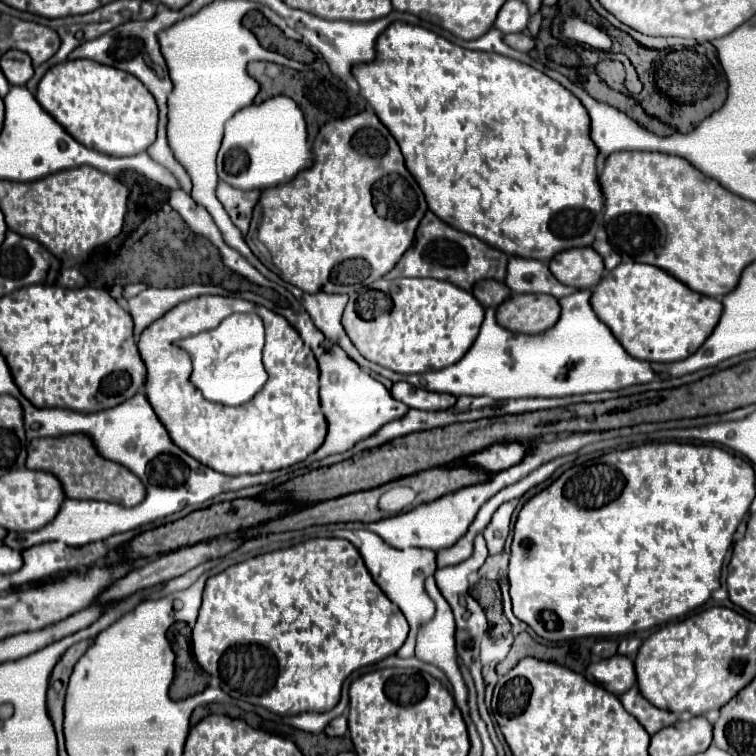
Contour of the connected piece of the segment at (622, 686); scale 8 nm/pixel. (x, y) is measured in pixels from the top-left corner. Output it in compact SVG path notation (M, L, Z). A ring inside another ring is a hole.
M616 654L612 658L590 664L586 670L586 678L604 688L606 692L620 696L636 682L634 662L628 656Z

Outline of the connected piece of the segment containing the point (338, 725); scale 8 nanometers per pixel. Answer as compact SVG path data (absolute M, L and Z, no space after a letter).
M338 716L334 718L328 728L326 728L326 734L328 736L344 736L348 732L348 724L346 724L346 718L344 716Z

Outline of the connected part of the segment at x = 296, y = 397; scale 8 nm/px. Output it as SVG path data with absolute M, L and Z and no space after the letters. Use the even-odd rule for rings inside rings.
M198 296L180 302L140 334L138 350L148 370L146 398L168 430L172 442L216 472L228 476L274 472L304 460L324 442L326 420L318 398L316 358L288 320L264 306L232 296ZM234 312L256 312L264 320L268 336L262 362L268 372L268 384L264 384L248 404L222 406L206 400L190 382L192 358L188 352L174 346L174 342L216 328Z

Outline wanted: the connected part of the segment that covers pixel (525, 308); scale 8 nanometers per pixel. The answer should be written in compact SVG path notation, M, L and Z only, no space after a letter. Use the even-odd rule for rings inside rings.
M512 294L496 308L500 326L512 332L538 334L552 328L560 318L560 306L548 294Z

